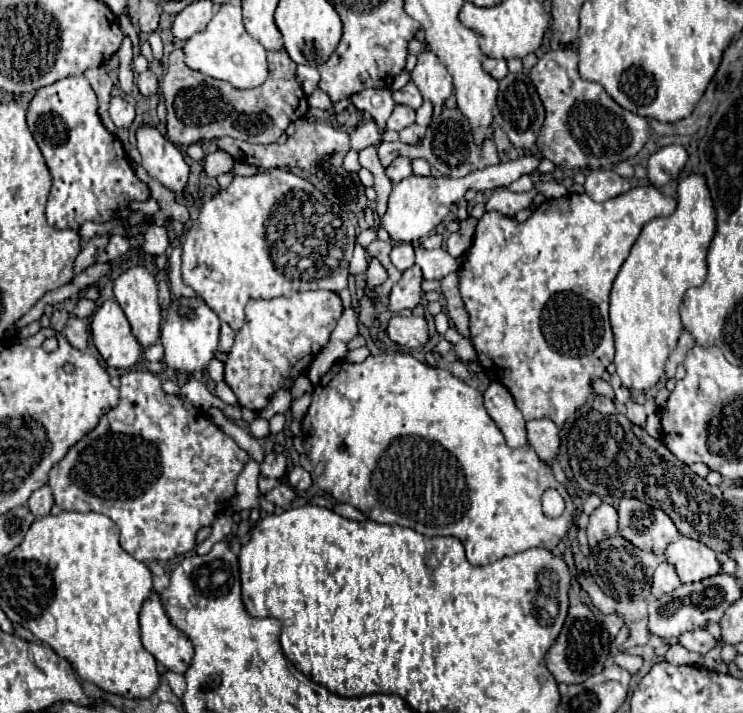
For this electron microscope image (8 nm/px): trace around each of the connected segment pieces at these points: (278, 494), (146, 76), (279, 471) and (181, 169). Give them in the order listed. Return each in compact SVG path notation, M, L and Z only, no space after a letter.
M281 483L281 485L275 487L273 491L269 491L265 497L267 497L271 503L275 503L275 505L279 505L279 507L283 507L283 509L289 509L291 503L295 501L295 491L293 491L287 483Z
M145 71L145 73L141 73L139 75L139 79L137 79L137 87L139 87L139 91L141 91L141 95L145 97L145 99L149 99L151 95L155 95L157 93L157 77L155 77L155 73L151 73L151 71Z
M269 453L265 457L265 461L260 465L260 475L263 477L275 477L275 479L283 479L287 471L287 459L279 453Z
M141 125L137 129L137 149L149 177L157 179L173 193L183 193L189 179L189 165L185 163L183 153L169 143L159 129Z

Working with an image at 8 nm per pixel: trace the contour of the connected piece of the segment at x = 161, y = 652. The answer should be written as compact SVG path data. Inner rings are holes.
M157 593L143 603L139 623L143 647L167 671L183 675L193 661L193 643L183 631L169 623Z

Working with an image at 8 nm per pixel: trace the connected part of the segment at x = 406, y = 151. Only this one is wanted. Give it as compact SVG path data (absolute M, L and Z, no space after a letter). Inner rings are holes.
M441 107L435 115L433 115L433 121L431 125L427 127L427 133L425 137L415 143L415 145L405 145L401 141L395 141L395 143L387 143L387 141L381 141L381 145L377 147L377 155L379 155L379 161L383 167L389 167L391 161L397 157L397 155L407 155L407 157L413 157L413 159L425 159L429 161L431 167L435 167L441 175L447 175L447 177L465 177L477 169L485 169L489 165L499 165L499 155L497 155L497 147L495 147L495 141L493 139L485 139L481 145L475 143L473 139L473 129L469 125L469 119L457 109L449 109L449 107Z

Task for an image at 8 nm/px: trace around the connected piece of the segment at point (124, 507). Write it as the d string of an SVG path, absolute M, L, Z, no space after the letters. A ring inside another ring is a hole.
M129 369L119 381L119 405L51 469L49 487L63 511L97 511L113 519L121 531L121 547L137 561L167 561L195 549L197 531L213 525L217 513L235 495L237 475L249 455L203 411L179 395L165 393L161 379L151 371Z

